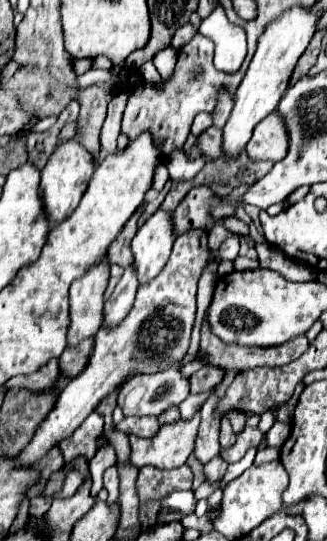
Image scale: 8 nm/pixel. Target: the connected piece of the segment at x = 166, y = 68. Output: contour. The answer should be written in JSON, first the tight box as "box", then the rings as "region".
{"box":[153,47,177,77],"region":[[[165,47],[165,49],[157,51],[155,57],[153,57],[153,65],[157,67],[161,77],[169,77],[171,75],[171,71],[175,67],[175,61],[177,61],[177,51],[173,47]]]}

